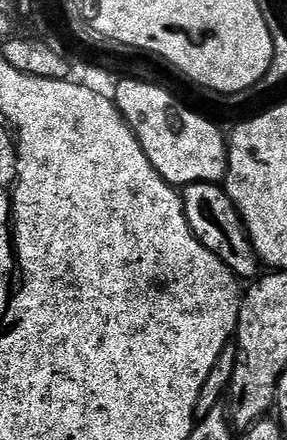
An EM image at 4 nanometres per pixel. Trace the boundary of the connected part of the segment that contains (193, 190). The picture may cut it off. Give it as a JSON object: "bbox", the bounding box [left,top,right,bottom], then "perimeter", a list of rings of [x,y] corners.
{"bbox":[182,181,258,278],"perimeter":[[[201,181],[190,183],[183,186],[182,196],[188,226],[199,237],[202,247],[206,247],[206,251],[218,255],[218,259],[222,259],[222,263],[226,263],[226,267],[230,267],[237,278],[255,278],[257,276],[256,265],[258,266],[256,252],[252,249],[248,229],[244,226],[244,220],[240,217],[238,207],[234,207],[223,184],[202,183]]]}

